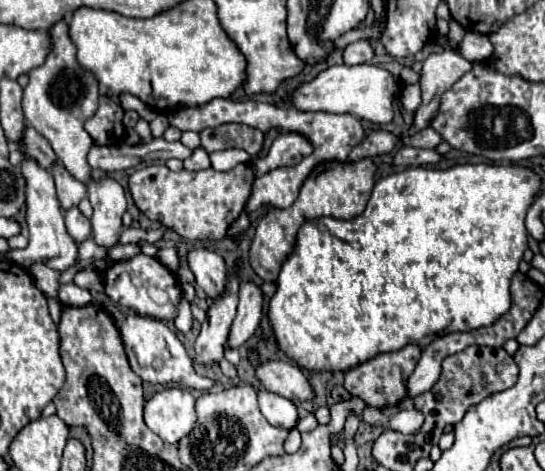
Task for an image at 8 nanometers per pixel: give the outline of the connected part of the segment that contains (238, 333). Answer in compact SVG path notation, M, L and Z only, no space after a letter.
M242 282L240 286L240 302L238 302L238 314L232 322L230 336L226 342L226 348L240 348L244 346L256 332L256 326L262 316L262 292L256 284Z

